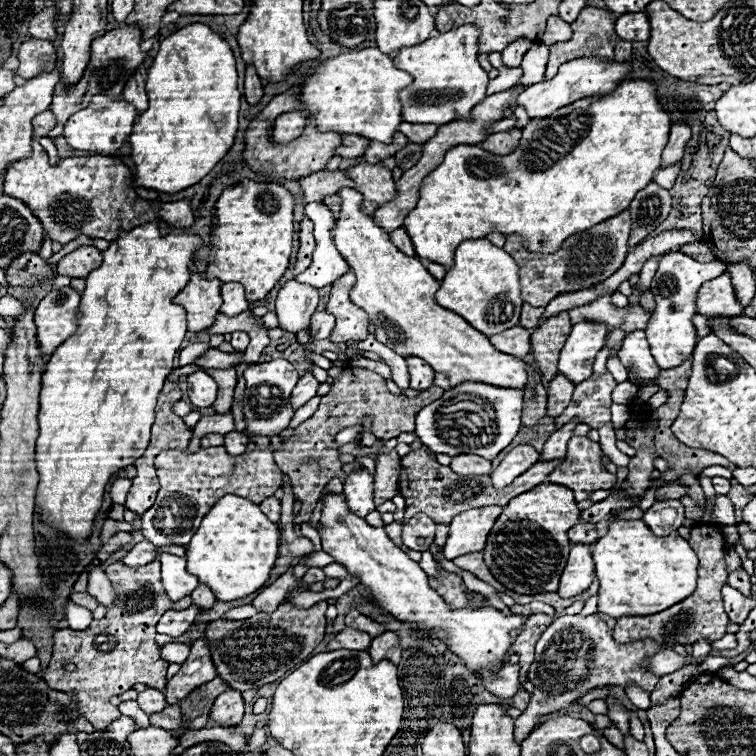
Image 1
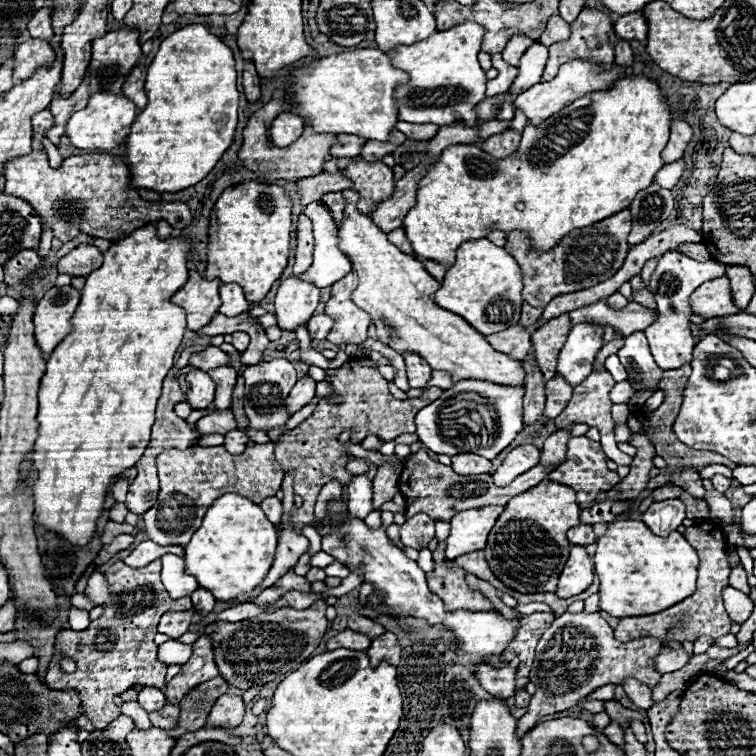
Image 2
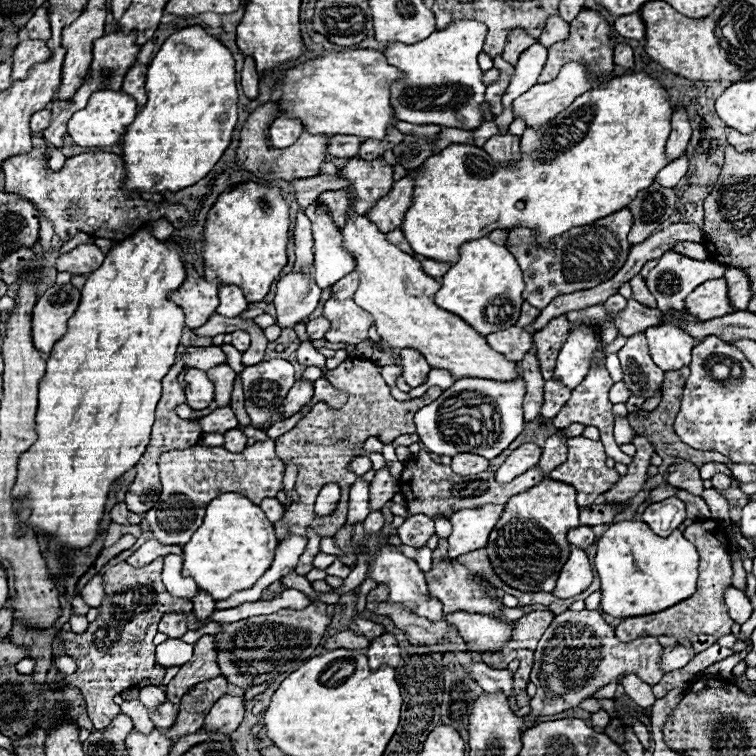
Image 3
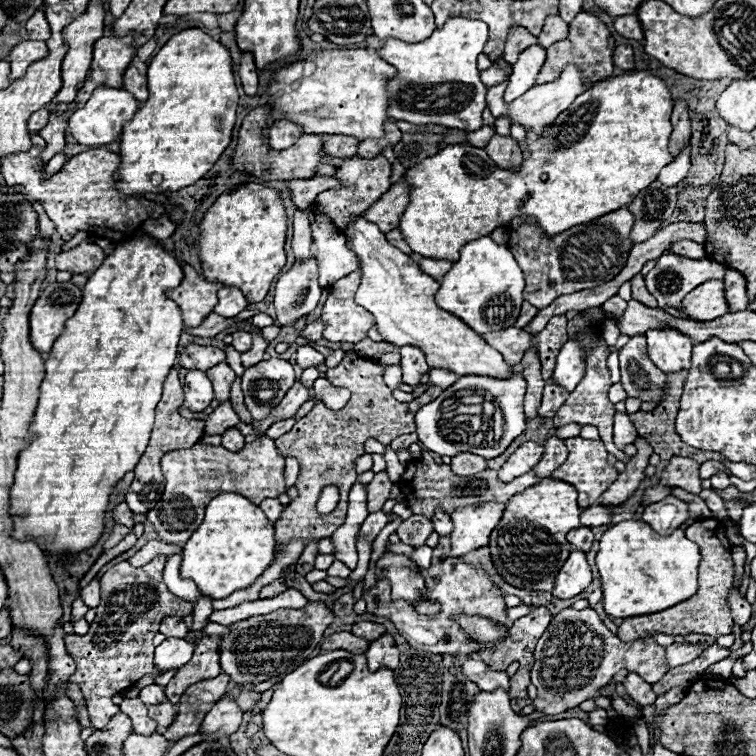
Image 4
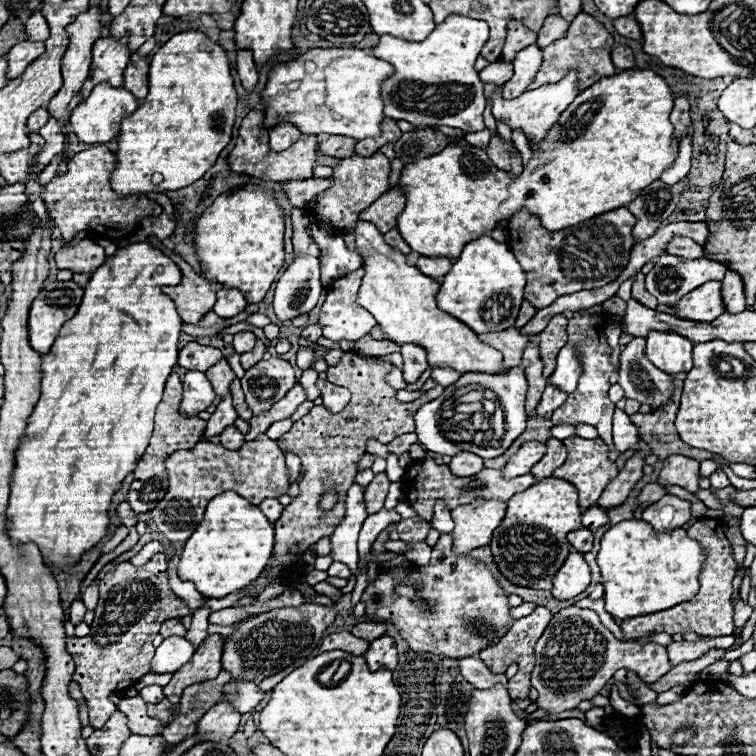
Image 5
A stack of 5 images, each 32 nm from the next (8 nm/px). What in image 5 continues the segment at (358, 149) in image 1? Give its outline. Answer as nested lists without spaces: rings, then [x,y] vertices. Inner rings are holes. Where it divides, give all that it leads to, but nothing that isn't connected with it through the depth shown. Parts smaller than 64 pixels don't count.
[[[324,136],[324,138],[320,140],[320,154],[334,156],[334,158],[348,158],[350,154],[354,154],[356,142],[358,142],[358,140],[354,140],[354,138]]]

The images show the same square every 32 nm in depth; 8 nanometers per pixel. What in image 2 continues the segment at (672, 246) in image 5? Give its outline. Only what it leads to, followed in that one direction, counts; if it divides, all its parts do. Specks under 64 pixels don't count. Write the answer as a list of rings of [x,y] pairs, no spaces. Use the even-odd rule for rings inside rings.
[[[688,242],[688,244],[680,244],[680,246],[678,246],[678,252],[686,254],[686,256],[698,260],[698,262],[708,262],[708,260],[712,260],[712,254],[708,252],[708,248],[706,248],[702,242],[696,242],[696,244],[690,244],[690,242]]]

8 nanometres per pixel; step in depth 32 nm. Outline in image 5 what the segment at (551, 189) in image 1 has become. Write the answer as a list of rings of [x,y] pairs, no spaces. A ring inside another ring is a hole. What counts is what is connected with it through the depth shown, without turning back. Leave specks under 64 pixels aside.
[[[624,70],[620,74],[606,76],[578,94],[578,98],[548,130],[546,138],[530,146],[532,158],[516,178],[510,178],[508,172],[498,170],[482,148],[474,148],[470,144],[450,144],[440,154],[404,168],[398,184],[406,192],[406,208],[398,216],[398,230],[408,246],[422,256],[458,258],[466,242],[492,232],[502,220],[510,220],[522,208],[534,214],[548,232],[558,232],[618,206],[626,206],[638,196],[640,190],[658,180],[662,170],[668,168],[678,156],[676,144],[672,142],[672,106],[674,96],[664,78],[650,70]]]

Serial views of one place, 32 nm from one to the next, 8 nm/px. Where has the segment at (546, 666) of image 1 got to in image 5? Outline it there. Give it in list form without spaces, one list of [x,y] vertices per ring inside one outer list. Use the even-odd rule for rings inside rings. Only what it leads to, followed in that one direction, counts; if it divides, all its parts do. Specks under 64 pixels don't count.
[[[564,608],[550,620],[546,632],[536,642],[536,666],[532,670],[532,686],[538,690],[538,708],[560,714],[576,708],[582,700],[590,700],[602,690],[616,670],[626,668],[636,672],[644,682],[656,682],[672,670],[666,646],[656,642],[638,644],[616,640],[614,634],[600,622],[598,614],[588,608]]]

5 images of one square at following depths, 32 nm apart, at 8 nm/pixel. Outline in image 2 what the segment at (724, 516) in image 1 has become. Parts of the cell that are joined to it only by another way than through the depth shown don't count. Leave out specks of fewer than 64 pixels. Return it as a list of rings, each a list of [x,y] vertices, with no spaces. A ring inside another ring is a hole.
[[[706,492],[704,500],[710,506],[710,518],[716,518],[718,524],[734,524],[732,518],[732,504],[724,494],[718,492]]]

